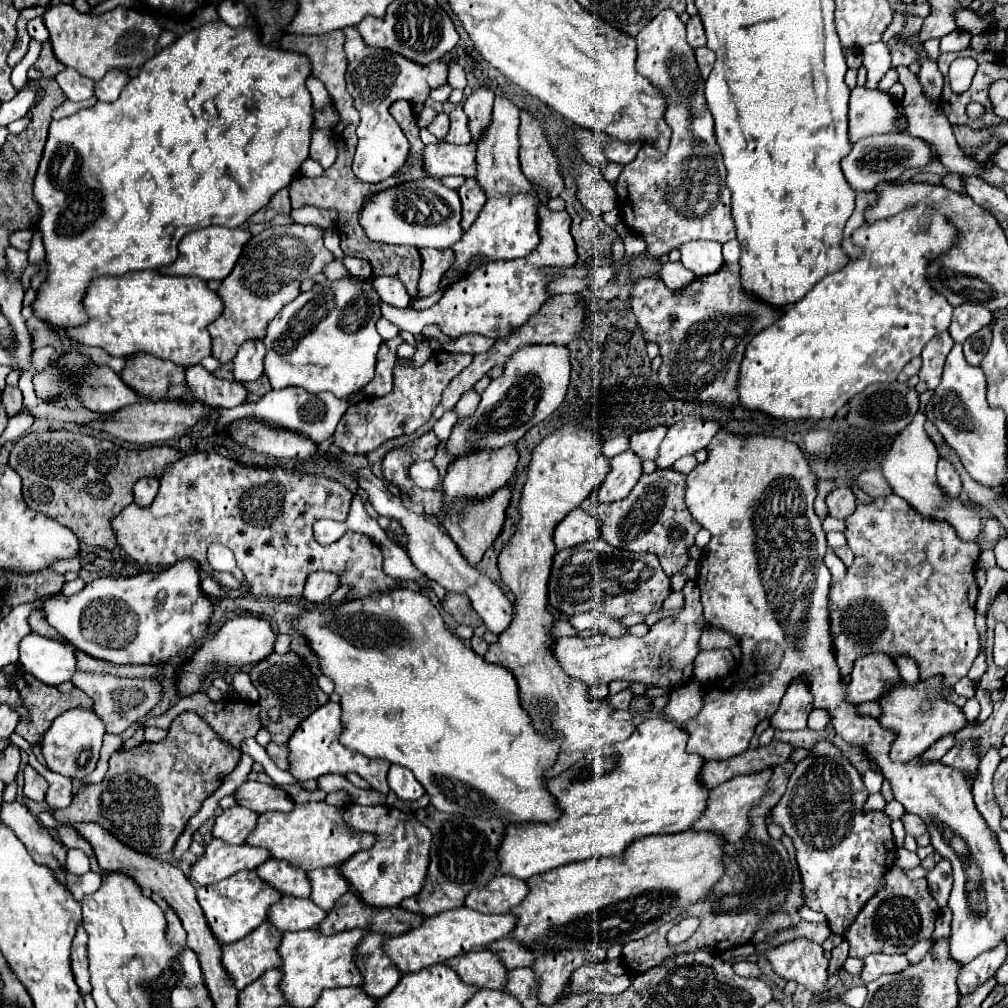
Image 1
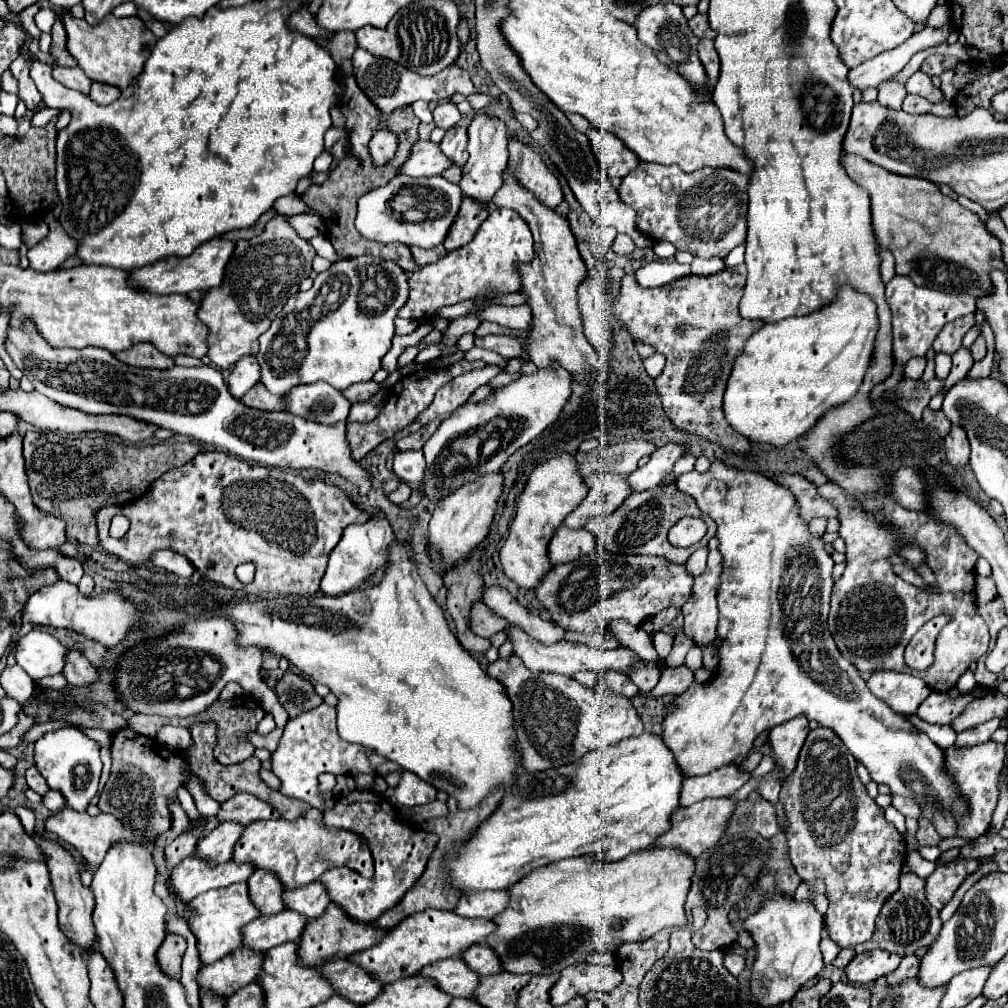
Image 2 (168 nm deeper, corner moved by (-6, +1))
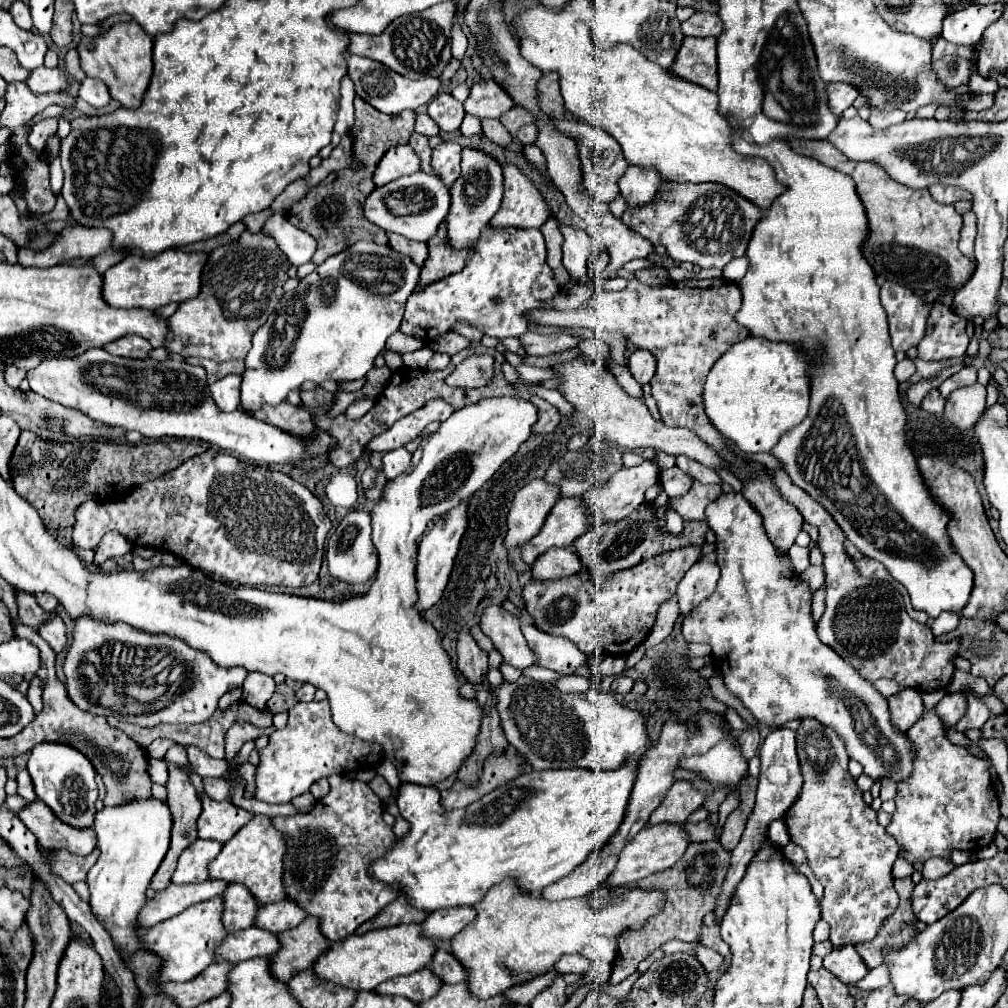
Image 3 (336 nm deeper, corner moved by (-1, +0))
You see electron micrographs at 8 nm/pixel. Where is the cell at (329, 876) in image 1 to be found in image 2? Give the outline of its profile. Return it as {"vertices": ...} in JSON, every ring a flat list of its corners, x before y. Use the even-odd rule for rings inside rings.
{"vertices":[[313,881,295,891,283,891,283,903,285,903,285,909,297,911,307,919,315,919,323,915,323,911,327,909,329,897,325,887,319,885,319,881]]}

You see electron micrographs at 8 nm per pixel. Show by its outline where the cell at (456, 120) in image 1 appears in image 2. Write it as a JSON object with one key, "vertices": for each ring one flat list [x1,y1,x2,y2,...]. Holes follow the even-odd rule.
{"vertices":[[453,127,445,133,441,141,441,151,447,155,449,161,453,161,457,167,463,167,467,163,467,129,465,127]]}

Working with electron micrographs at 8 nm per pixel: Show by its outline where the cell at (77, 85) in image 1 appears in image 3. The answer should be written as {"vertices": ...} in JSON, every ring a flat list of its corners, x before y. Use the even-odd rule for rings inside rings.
{"vertices":[[40,66,36,68,26,84,30,86,32,92,36,94,46,94,46,92,66,92,68,90,68,76,64,74,62,68,46,68]]}

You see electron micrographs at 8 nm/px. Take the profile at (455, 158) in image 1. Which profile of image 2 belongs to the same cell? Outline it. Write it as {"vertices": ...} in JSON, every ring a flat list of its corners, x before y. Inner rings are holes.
{"vertices":[[417,141,403,167,399,167,399,173,407,177,431,177,431,175,439,175,451,165,453,163,441,153,437,143]]}

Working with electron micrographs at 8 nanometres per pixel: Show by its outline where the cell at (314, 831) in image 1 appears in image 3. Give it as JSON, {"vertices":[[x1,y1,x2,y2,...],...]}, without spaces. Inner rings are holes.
{"vertices":[[254,816,244,828,240,828,234,838,230,838,222,852,210,862,210,878,220,878,226,882,242,882,250,888,260,904,270,904,286,898,284,892,284,856,286,856,286,836,276,830,268,816]]}

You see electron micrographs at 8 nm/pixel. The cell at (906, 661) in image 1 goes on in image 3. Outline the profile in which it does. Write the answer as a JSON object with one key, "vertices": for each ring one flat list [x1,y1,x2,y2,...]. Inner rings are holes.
{"vertices":[[924,708,918,722,908,730,910,740,914,742,916,760,914,760,914,776,910,780,904,780,898,784,898,798,896,798,896,812,892,816,892,822,888,824,886,832,896,838,900,848,900,856,904,856,908,862,922,860,926,862,932,856,944,856,948,858,952,848,964,848,964,850,978,850,992,842,996,824,1000,820,1000,808,998,808,998,796,992,788,990,780,990,760,978,758,970,754,966,748,954,746,942,728,942,718,934,708]]}

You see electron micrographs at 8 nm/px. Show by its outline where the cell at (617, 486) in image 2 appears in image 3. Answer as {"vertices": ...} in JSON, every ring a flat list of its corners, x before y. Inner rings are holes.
{"vertices":[[560,498,548,514,542,530,522,546,522,558,532,566,550,546,570,546,588,530,590,518,592,516,580,498]]}

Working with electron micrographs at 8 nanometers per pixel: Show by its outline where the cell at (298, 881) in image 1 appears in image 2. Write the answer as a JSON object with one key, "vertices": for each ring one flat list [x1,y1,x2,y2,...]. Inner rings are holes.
{"vertices":[[255,869,253,875,247,879,247,887,251,901,255,903,255,907,259,907,261,915,275,915,285,909,281,901,283,887,271,871]]}

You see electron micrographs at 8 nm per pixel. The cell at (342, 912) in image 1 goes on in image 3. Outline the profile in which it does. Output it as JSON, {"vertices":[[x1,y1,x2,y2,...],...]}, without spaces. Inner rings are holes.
{"vertices":[[308,916,296,928,278,934,278,938,282,946,272,958,272,970,282,982,288,982,296,972,312,968,314,962,330,948,328,938,320,932,316,916]]}

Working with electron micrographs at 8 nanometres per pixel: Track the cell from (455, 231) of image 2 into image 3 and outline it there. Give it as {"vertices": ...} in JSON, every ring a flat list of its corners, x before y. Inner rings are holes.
{"vertices":[[442,222,438,226,438,232,434,238,428,240,428,248,430,248,430,256,420,272,420,282,418,284,430,284,434,280,440,280,442,276,448,276,448,274,454,274,458,270,464,268,466,260,468,260,468,248,462,248,462,250,456,250,448,244,448,238,446,238,446,222]]}

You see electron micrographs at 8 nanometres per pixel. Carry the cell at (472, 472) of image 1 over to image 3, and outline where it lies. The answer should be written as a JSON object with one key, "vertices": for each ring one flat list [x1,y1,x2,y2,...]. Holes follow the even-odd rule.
{"vertices":[[462,500,456,508,452,508,444,516,440,516,438,522,422,536,422,540,418,544,418,566,416,566,418,584,416,584,416,588,418,588,418,596,420,596,420,600,418,600,420,612,428,610,434,602,438,602,448,584,450,570,454,568,454,560,460,550,462,536,466,534,466,528,468,528,468,502,470,500]]}

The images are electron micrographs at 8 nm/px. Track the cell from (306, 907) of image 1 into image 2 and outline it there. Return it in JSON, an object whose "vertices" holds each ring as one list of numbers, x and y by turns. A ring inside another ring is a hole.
{"vertices":[[281,911,279,915,257,917,243,927,243,947,265,953,287,941,297,941,307,919,295,911]]}

